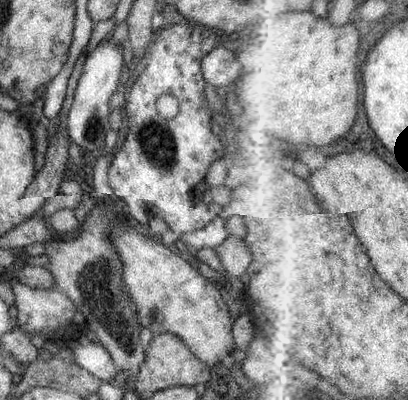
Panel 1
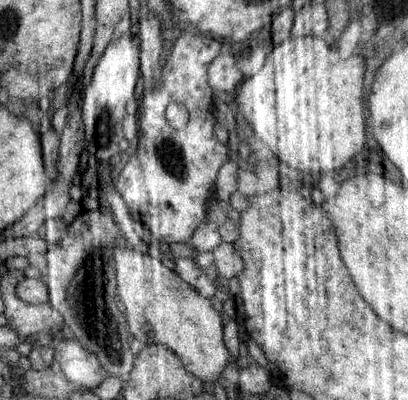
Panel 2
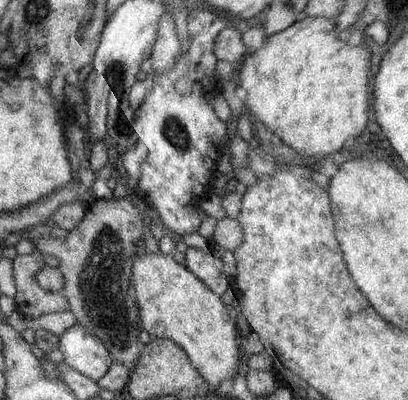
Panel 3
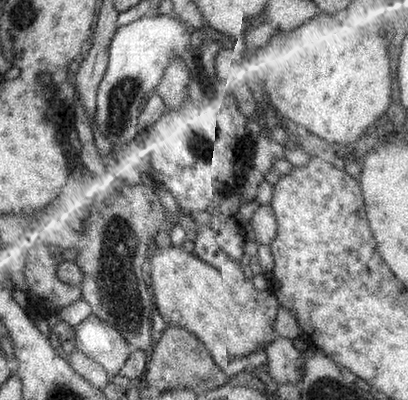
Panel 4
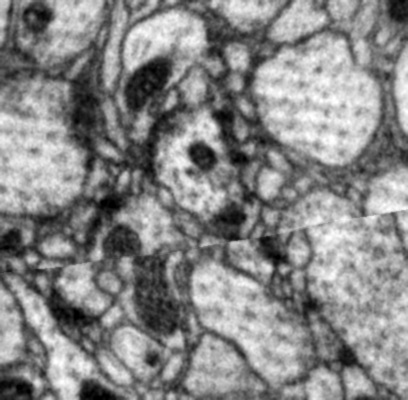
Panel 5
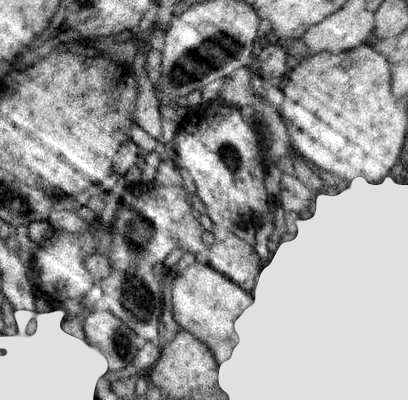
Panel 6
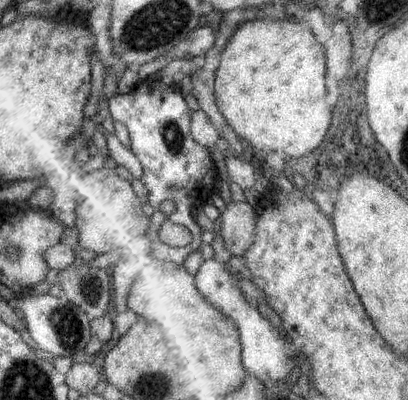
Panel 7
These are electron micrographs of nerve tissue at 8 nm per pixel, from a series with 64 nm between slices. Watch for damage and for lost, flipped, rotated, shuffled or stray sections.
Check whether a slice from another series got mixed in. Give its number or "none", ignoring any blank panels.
none

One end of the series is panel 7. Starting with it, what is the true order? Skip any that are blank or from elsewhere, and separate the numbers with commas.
7, 6, 5, 4, 3, 2, 1

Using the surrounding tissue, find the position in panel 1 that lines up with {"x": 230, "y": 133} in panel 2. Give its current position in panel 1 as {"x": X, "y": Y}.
{"x": 221, "y": 126}

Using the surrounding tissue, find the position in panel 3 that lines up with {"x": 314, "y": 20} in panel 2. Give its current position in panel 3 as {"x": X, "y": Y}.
{"x": 326, "y": 0}

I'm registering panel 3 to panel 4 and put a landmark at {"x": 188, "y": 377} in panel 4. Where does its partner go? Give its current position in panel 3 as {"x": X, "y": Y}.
{"x": 170, "y": 388}

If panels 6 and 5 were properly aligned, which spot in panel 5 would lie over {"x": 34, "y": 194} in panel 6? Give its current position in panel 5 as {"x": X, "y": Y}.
{"x": 14, "y": 221}

